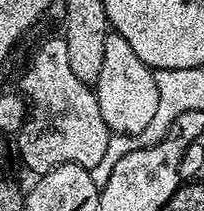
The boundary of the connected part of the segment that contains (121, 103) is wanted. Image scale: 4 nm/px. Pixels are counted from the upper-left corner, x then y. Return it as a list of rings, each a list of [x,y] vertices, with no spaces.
[[[111,34],[104,41],[104,65],[100,69],[100,77],[96,84],[96,94],[100,105],[100,117],[110,126],[111,132],[127,131],[130,137],[137,136],[156,117],[156,108],[160,106],[160,89],[156,89],[156,77],[154,71],[132,50],[132,45],[124,41],[124,37]]]

